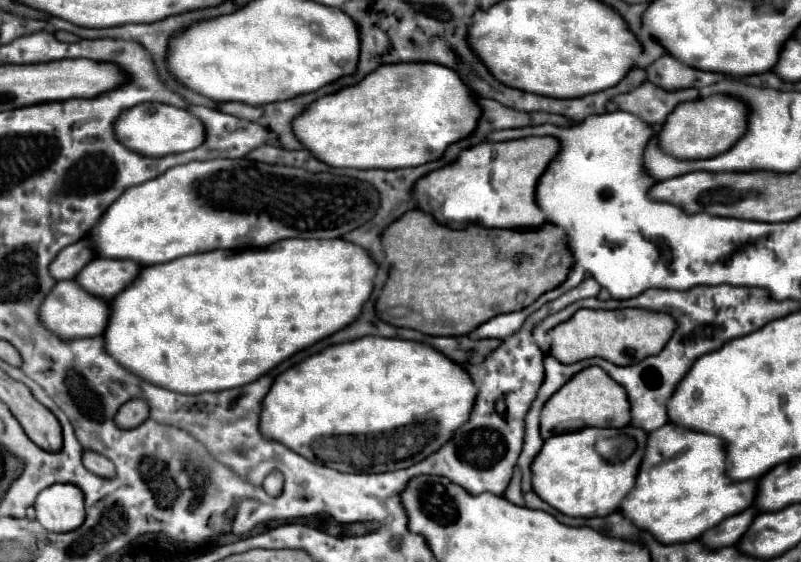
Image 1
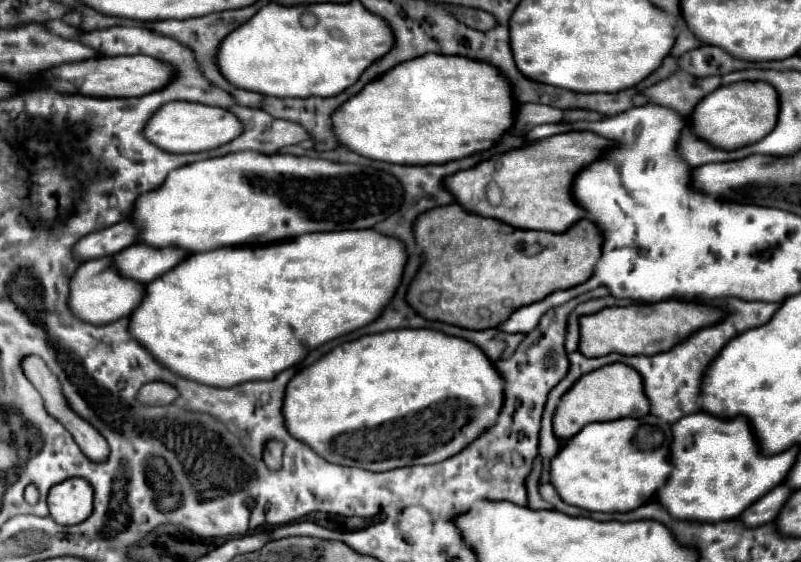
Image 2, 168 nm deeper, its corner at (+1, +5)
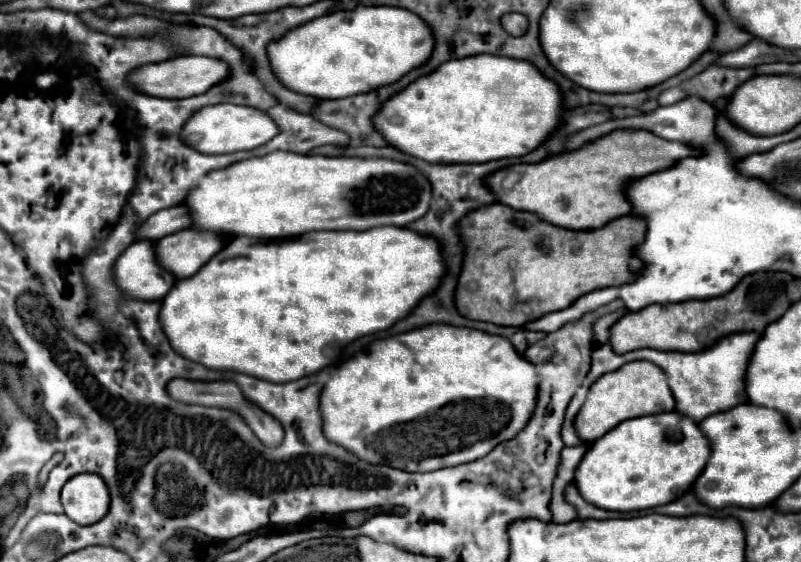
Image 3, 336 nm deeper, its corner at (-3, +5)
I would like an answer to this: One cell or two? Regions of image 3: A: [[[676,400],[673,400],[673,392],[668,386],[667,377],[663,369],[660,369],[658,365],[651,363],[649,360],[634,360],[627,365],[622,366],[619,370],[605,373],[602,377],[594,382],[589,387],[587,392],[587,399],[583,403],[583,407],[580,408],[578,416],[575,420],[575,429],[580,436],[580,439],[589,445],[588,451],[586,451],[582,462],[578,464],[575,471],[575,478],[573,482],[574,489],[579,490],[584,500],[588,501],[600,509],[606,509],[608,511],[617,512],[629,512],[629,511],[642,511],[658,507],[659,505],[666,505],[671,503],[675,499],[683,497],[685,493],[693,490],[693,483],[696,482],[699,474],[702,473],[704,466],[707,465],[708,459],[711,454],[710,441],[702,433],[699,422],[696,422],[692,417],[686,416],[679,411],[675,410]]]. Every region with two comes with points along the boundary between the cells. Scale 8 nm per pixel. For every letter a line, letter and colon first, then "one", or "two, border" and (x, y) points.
A: two, border (675, 410), (627, 418), (589, 445)

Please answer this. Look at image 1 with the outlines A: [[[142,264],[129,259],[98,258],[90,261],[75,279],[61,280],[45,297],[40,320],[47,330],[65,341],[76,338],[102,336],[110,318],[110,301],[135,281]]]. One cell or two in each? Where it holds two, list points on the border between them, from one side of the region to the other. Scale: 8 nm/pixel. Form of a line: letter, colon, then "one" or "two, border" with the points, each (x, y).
A: two, border (73, 280), (92, 296), (102, 297), (109, 301)

